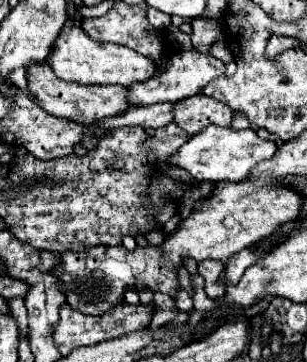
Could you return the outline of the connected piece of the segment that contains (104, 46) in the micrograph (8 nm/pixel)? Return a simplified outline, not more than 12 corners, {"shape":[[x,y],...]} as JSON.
{"shape":[[61,29],[45,63],[81,85],[147,81],[151,59]]}

